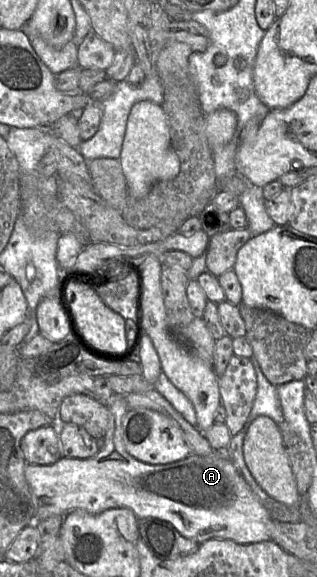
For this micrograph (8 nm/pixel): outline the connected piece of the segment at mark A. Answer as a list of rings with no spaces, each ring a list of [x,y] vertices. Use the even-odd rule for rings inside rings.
[[[114,398],[107,404],[111,410],[108,428],[101,447],[94,456],[79,459],[62,457],[49,465],[26,463],[24,474],[35,497],[36,512],[33,523],[51,516],[65,516],[71,511],[99,514],[111,508],[128,508],[136,518],[156,518],[173,525],[187,539],[201,544],[209,539],[227,539],[238,544],[272,540],[272,518],[269,511],[250,489],[249,485],[222,453],[207,456],[191,453],[186,458],[167,464],[148,464],[131,456],[124,446],[122,418],[129,409],[124,398]]]

